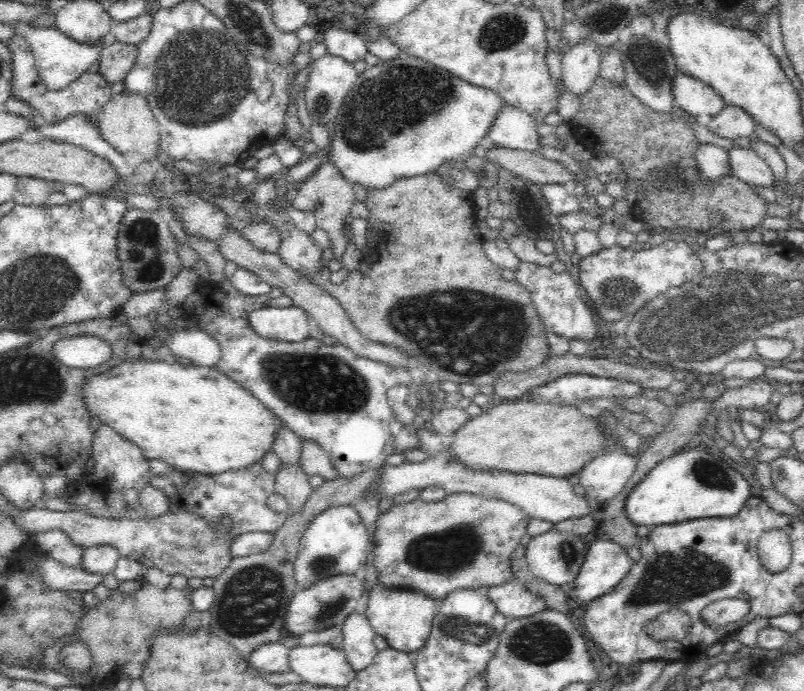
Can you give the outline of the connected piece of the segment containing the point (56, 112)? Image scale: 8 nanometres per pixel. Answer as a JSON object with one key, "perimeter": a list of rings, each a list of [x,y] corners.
{"perimeter":[[[17,34],[7,42],[12,59],[11,95],[18,101],[29,105],[38,115],[44,118],[46,123],[60,123],[70,116],[82,115],[90,120],[90,123],[98,124],[100,115],[112,96],[110,86],[103,76],[96,73],[84,72],[76,80],[73,80],[67,90],[48,89],[42,81],[38,67],[36,67],[35,56],[30,45]]]}

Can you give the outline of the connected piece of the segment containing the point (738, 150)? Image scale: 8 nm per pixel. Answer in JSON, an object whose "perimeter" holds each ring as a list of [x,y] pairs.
{"perimeter":[[[733,145],[728,152],[728,165],[736,179],[752,186],[771,188],[773,173],[770,166],[751,148]]]}

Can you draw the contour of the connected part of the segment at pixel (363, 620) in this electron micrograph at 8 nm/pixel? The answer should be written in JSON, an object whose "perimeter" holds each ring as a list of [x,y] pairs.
{"perimeter":[[[362,609],[352,612],[344,620],[342,630],[342,650],[352,669],[358,672],[367,669],[374,661],[377,650],[374,645],[376,632]]]}

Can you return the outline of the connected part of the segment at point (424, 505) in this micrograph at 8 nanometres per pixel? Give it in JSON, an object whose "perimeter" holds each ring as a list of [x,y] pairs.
{"perimeter":[[[470,492],[452,493],[446,495],[438,502],[424,502],[414,497],[410,502],[404,502],[404,504],[392,506],[388,512],[378,516],[378,520],[376,520],[376,530],[374,531],[374,565],[376,565],[378,573],[380,573],[379,584],[390,585],[392,588],[424,592],[435,601],[436,611],[440,609],[440,603],[442,603],[442,600],[444,600],[450,592],[463,589],[485,589],[492,585],[504,584],[504,582],[513,579],[511,556],[514,550],[520,546],[520,538],[527,533],[529,522],[530,517],[528,517],[521,508],[514,506],[514,504],[506,502],[506,500],[500,498],[490,498]]]}

